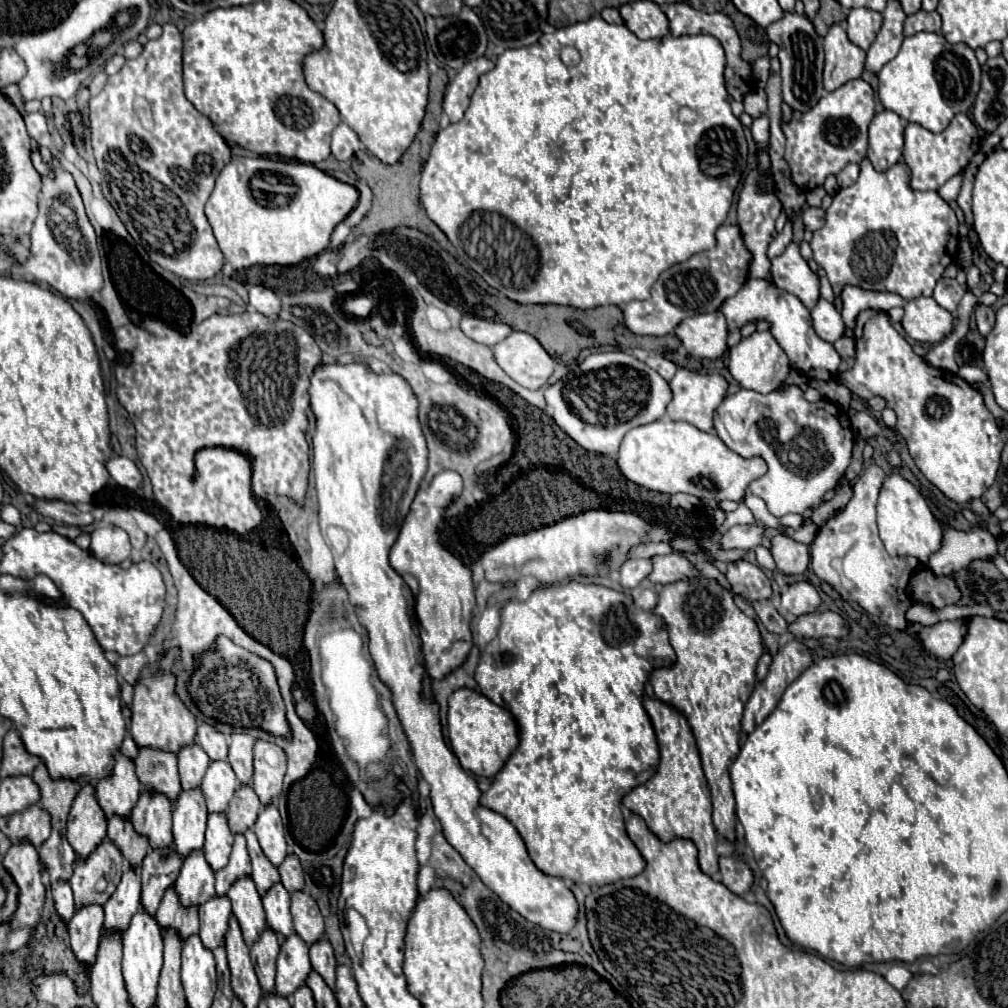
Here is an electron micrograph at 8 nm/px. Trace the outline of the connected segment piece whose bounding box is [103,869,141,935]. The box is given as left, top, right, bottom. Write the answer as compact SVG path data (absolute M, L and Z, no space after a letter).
M129 869L111 899L105 903L105 927L119 927L119 935L125 935L131 915L139 911L141 905L141 883L133 869Z

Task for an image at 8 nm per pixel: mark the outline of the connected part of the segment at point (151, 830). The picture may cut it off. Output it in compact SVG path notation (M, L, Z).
M141 791L131 823L139 835L149 839L149 847L171 847L171 803L163 795Z

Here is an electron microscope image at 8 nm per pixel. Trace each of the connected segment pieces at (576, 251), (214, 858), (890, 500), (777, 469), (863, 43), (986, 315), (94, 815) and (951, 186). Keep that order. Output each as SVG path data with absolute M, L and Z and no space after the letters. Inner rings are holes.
M599 15L555 29L549 35L541 35L539 41L529 47L505 49L497 57L495 69L481 75L479 87L471 97L465 117L437 133L427 165L421 171L421 203L429 219L435 221L435 225L453 243L459 259L463 259L463 263L481 275L491 287L517 303L555 303L577 309L593 309L611 303L621 307L635 299L643 301L649 297L651 285L657 281L657 277L671 265L683 263L695 253L715 249L715 231L725 221L733 201L733 191L741 179L741 155L745 167L747 141L741 121L731 113L723 69L723 47L713 35L667 35L661 39L643 41L637 39L625 25L609 25ZM569 45L581 53L581 61L573 67L567 67L561 61L561 51Z
M225 813L209 815L203 853L213 871L219 871L219 867L227 865L227 859L231 855L231 839L233 839L233 835L227 827Z
M899 473L889 475L881 487L877 501L877 523L879 537L889 555L909 555L919 559L923 565L927 565L927 555L931 555L931 551L939 551L939 543L943 541L943 529L939 527L931 507L921 497L919 489Z
M789 387L785 393L769 395L739 389L737 393L725 397L715 411L713 422L719 439L731 451L743 455L745 459L765 459L769 469L763 477L749 485L749 491L761 497L775 517L783 517L787 513L803 513L807 507L817 507L821 497L837 485L851 463L855 435L847 413L829 401L805 401L799 387ZM803 431L811 431L813 437L825 445L825 449L819 451L809 447L809 441L799 441ZM773 435L777 435L775 449L771 443Z
M851 9L847 15L847 35L851 43L867 51L881 29L881 13L871 11L871 9Z
M977 305L975 307L975 319L977 319L977 329L981 335L987 335L993 325L995 325L995 311L991 307L985 305Z
M83 785L67 819L67 841L73 847L77 859L87 859L87 855L91 855L91 851L103 843L107 833L105 815L93 793L93 785Z
M961 173L955 175L955 177L951 177L951 179L949 179L937 193L939 193L945 201L953 201L953 199L957 197L959 189L961 189Z

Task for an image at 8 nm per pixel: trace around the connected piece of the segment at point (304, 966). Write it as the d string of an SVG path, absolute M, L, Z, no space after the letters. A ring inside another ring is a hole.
M293 933L281 943L281 953L277 957L275 993L279 997L291 997L299 987L305 985L309 973L309 947L297 933Z

